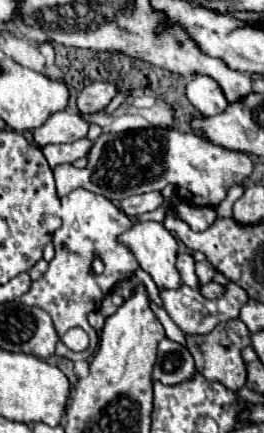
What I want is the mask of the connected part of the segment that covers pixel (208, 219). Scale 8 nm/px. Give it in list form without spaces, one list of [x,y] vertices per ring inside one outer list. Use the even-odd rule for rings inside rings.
[[[182,202],[176,208],[176,212],[184,222],[190,224],[192,230],[208,230],[218,220],[218,214],[214,208],[194,206],[194,204],[186,204],[186,202]]]

